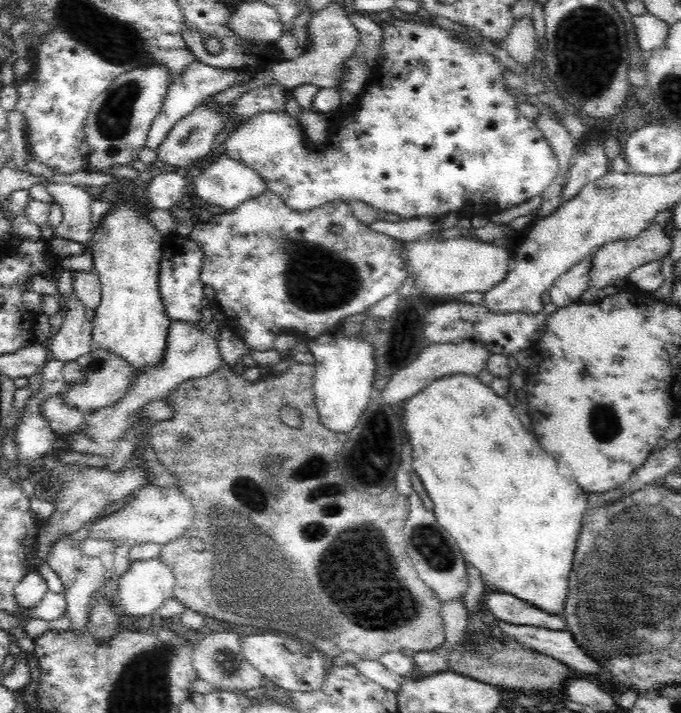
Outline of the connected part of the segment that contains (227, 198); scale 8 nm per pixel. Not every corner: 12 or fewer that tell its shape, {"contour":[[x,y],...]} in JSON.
{"contour":[[224,154],[192,172],[198,199],[225,211],[267,191],[262,176]]}

